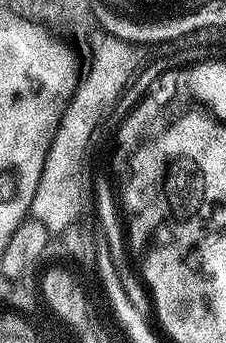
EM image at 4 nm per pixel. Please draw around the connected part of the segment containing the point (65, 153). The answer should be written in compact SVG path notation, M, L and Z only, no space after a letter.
M98 29L94 33L91 47L93 60L89 63L89 72L86 75L84 72L72 99L65 106L61 123L57 126L45 158L43 177L39 177L39 189L35 189L31 215L32 218L43 221L49 231L63 233L72 223L82 218L81 206L85 203L87 183L85 185L81 180L81 166L85 163L85 154L91 151L91 146L85 139L89 139L89 131L93 131L97 115L101 115L101 111L112 112L120 104L121 95L143 67L142 48L138 44L109 35L104 29Z

